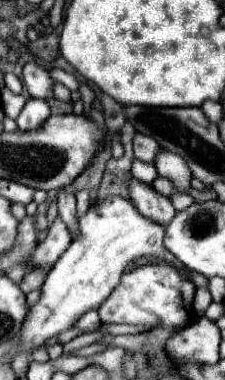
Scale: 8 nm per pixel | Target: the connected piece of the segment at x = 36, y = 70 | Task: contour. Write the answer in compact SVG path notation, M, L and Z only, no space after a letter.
M27 62L23 66L23 84L27 86L29 94L35 98L53 98L53 80L45 68L35 62Z

